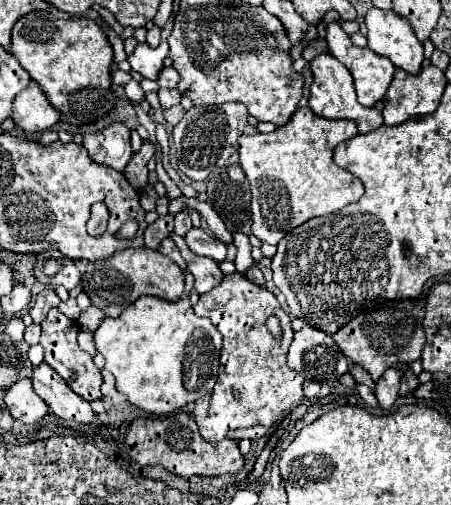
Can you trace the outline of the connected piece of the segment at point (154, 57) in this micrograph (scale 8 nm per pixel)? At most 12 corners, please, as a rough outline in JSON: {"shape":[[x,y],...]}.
{"shape":[[170,25],[162,31],[160,47],[142,43],[128,63],[144,79],[156,81],[168,57]]}

